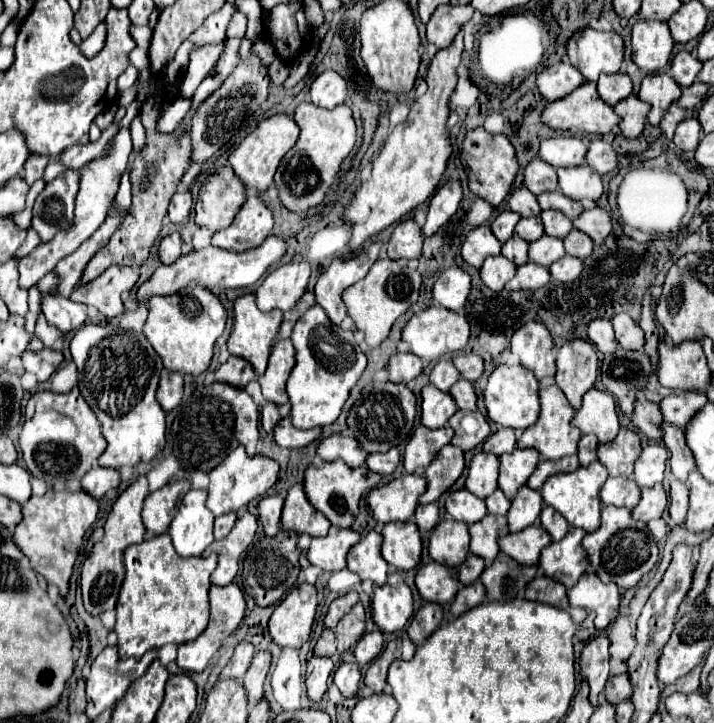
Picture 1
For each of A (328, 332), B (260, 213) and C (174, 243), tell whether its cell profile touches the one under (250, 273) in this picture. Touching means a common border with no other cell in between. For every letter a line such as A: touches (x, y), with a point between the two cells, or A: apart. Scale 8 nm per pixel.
A: apart
B: touches (238, 251)
C: touches (171, 263)

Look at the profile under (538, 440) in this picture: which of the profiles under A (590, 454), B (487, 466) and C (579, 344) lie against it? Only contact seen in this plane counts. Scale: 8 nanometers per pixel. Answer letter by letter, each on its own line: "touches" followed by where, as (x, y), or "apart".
A: touches (578, 444)
B: apart
C: touches (566, 398)

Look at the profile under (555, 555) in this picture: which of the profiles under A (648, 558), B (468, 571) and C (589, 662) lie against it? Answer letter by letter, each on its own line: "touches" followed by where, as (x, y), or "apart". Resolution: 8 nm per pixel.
A: touches (586, 551)
B: apart
C: apart

